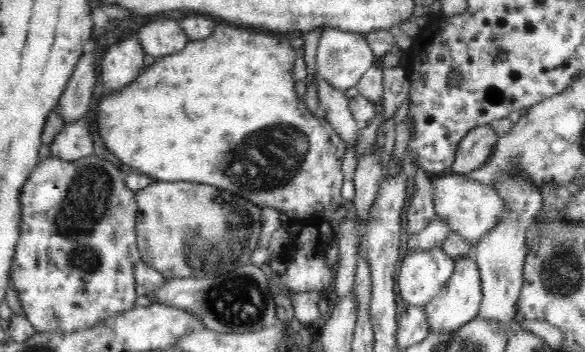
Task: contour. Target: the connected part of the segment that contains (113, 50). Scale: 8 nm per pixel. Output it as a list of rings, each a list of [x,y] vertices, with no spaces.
[[[125,37],[123,42],[107,45],[102,53],[101,82],[106,93],[118,92],[133,83],[145,69],[141,42],[135,37]]]

